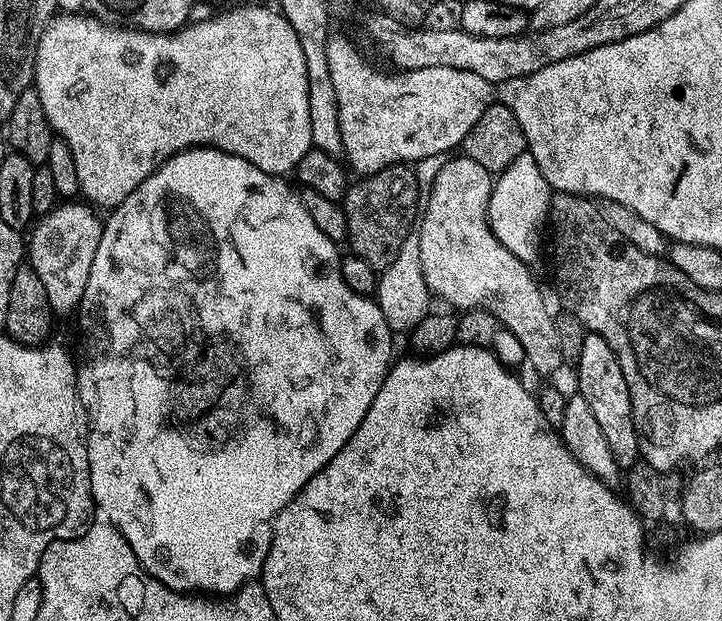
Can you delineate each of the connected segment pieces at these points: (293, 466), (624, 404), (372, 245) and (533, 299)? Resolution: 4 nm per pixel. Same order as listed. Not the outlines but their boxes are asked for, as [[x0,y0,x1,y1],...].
[[76,146,394,596],[574,332,641,470],[342,164,422,270],[418,154,562,372]]

